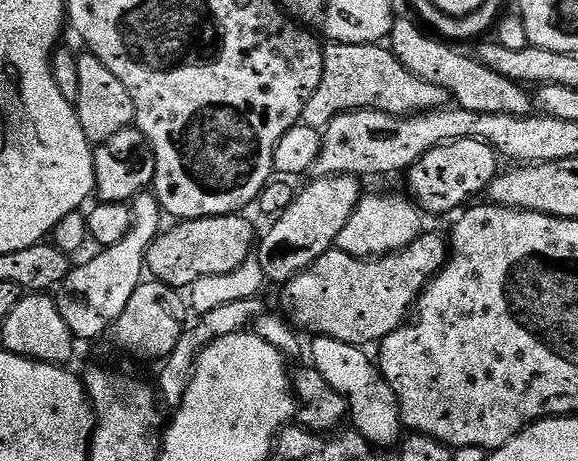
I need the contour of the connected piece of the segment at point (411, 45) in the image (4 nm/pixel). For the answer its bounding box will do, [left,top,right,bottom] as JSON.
[390,19,533,115]

